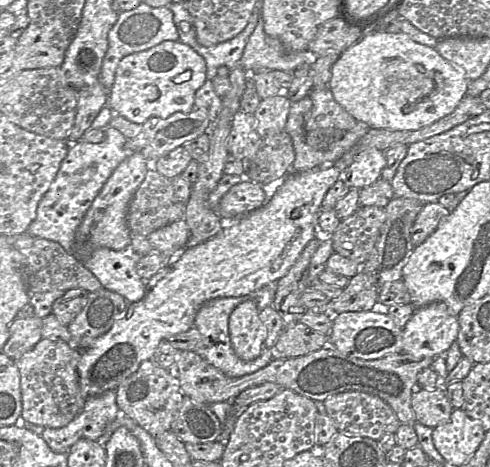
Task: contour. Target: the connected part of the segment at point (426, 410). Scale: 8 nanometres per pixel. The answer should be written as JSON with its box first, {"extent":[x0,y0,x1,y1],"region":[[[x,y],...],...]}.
{"extent":[411,387,454,428],"region":[[[417,387],[412,393],[411,407],[416,421],[431,428],[447,422],[454,410],[444,387]]]}

